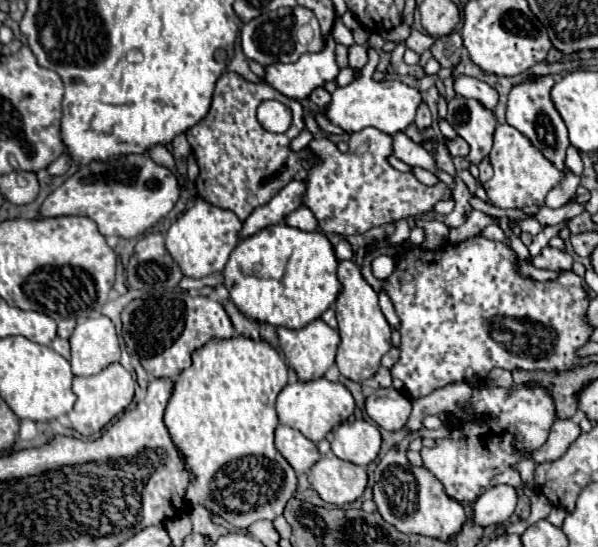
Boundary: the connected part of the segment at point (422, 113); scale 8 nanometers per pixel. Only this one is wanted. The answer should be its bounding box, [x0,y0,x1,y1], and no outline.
[415,103,433,131]

